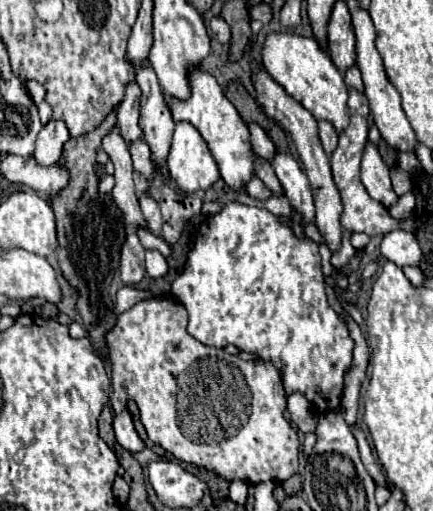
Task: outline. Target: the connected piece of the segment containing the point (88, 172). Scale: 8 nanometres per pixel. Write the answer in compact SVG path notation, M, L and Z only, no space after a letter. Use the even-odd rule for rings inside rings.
M118 106L106 116L106 120L90 134L78 140L68 140L62 150L62 158L70 172L70 182L52 200L50 206L56 216L58 232L58 262L64 278L78 288L80 300L76 304L88 336L92 336L94 348L106 354L106 332L116 324L112 300L108 298L110 280L120 262L120 246L126 240L126 222L122 210L116 206L112 194L100 194L98 176L94 172L96 152L102 148L102 138L116 128Z

